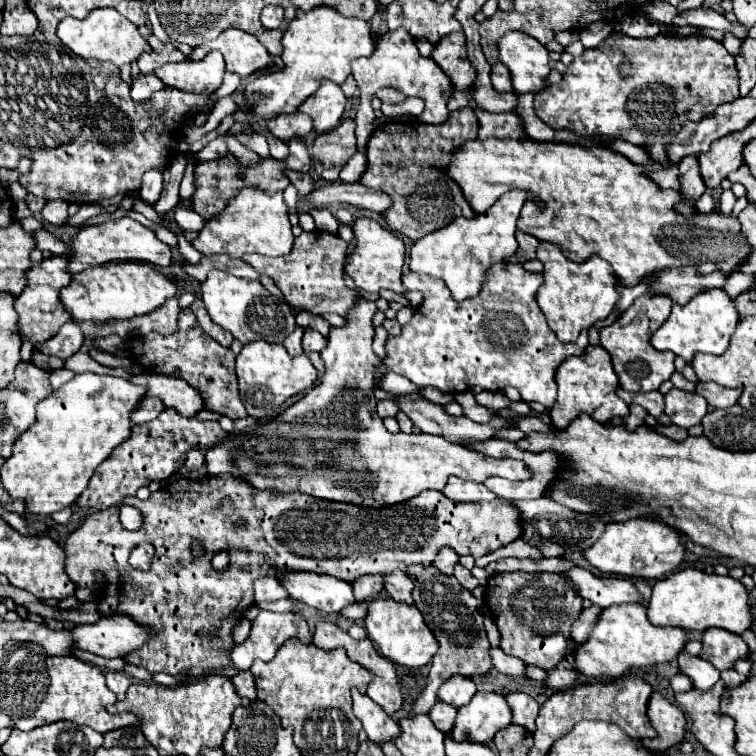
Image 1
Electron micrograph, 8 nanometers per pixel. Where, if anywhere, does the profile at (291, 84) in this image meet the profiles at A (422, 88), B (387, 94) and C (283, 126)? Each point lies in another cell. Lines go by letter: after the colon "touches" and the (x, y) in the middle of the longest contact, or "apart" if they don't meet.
A: touches (362, 56)
B: apart
C: touches (282, 114)

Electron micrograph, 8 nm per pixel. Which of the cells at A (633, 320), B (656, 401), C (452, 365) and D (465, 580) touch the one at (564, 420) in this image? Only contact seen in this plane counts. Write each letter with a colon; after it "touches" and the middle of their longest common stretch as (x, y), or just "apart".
A: touches (612, 363)
B: touches (621, 397)
C: touches (557, 371)
D: apart

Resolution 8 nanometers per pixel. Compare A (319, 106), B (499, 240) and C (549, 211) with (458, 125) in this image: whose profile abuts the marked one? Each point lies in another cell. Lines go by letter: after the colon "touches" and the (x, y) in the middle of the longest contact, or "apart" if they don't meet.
A: apart
B: touches (446, 225)
C: touches (449, 161)

